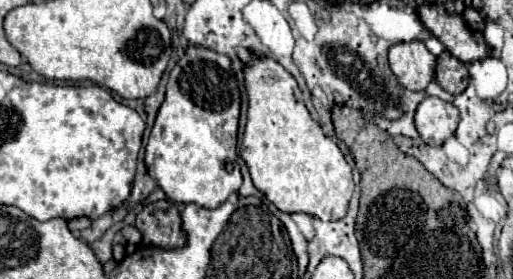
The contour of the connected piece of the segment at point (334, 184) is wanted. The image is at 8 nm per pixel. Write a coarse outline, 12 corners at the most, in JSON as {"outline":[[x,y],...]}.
{"outline":[[272,58],[244,66],[240,156],[282,212],[344,218],[338,144]]}

